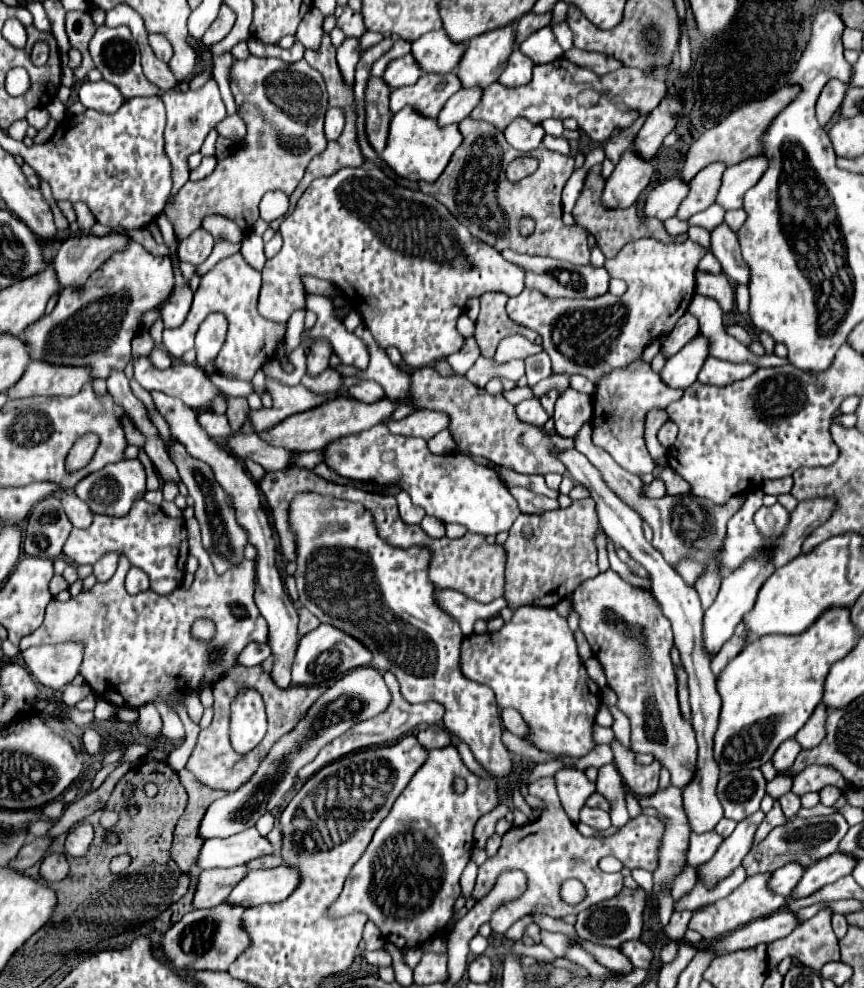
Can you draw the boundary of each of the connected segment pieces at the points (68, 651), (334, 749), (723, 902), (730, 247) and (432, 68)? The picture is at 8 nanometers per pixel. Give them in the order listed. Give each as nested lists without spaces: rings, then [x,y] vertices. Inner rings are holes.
[[[80,643],[40,645],[22,651],[22,661],[40,685],[62,691],[78,675],[82,651],[84,647]]]
[[[384,673],[384,681],[386,681],[386,685],[388,685],[388,689],[390,689],[390,693],[392,693],[392,701],[390,701],[388,709],[386,709],[386,711],[382,711],[380,715],[376,715],[376,717],[368,719],[368,721],[356,723],[356,725],[354,725],[346,735],[340,735],[340,737],[338,737],[338,739],[334,739],[330,745],[326,745],[326,747],[320,751],[320,755],[318,755],[312,763],[308,763],[308,765],[306,765],[304,775],[300,773],[300,777],[308,779],[308,777],[312,777],[318,769],[322,769],[324,765],[328,765],[328,763],[336,761],[338,757],[344,757],[344,755],[348,755],[348,753],[352,753],[352,751],[358,751],[358,749],[364,749],[364,747],[392,743],[392,741],[400,739],[402,735],[410,733],[410,731],[412,731],[416,725],[420,725],[420,723],[434,725],[434,723],[438,723],[438,721],[442,719],[442,715],[444,715],[444,707],[442,707],[440,703],[436,703],[436,701],[428,701],[428,703],[422,703],[422,705],[412,705],[412,703],[408,703],[408,701],[400,695],[398,681],[396,681],[396,677],[394,677],[392,673]]]
[[[754,875],[754,877],[748,877],[734,893],[730,893],[728,897],[716,901],[714,905],[706,905],[702,909],[698,909],[694,913],[694,917],[690,919],[690,925],[688,929],[692,931],[698,931],[706,941],[712,941],[712,939],[718,939],[722,935],[726,935],[728,931],[734,931],[754,919],[762,919],[762,917],[768,917],[772,915],[774,911],[782,909],[786,905],[786,899],[782,895],[774,895],[770,889],[768,889],[768,879],[770,875]]]
[[[718,225],[712,231],[712,253],[720,261],[722,271],[734,281],[734,283],[744,283],[748,285],[750,281],[750,267],[746,267],[742,255],[740,255],[740,245],[736,233],[726,225]]]
[[[444,29],[430,31],[412,43],[412,55],[424,73],[446,75],[456,71],[462,53],[464,47],[454,45]]]

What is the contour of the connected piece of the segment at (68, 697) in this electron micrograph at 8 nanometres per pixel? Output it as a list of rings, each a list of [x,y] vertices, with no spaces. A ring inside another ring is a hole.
[[[84,683],[84,685],[80,685],[80,687],[74,687],[74,685],[68,685],[68,689],[62,693],[62,701],[66,703],[66,705],[76,705],[78,703],[78,699],[82,699],[84,695],[90,695],[92,691],[90,691],[90,687]]]

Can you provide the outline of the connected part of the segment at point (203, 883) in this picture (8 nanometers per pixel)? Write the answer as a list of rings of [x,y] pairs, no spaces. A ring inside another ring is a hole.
[[[230,867],[230,869],[210,869],[198,875],[198,887],[194,893],[192,907],[194,909],[208,909],[216,907],[226,899],[232,887],[246,875],[246,867]]]

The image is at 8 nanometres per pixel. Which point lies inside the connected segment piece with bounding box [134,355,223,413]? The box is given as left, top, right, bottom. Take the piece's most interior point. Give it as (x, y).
(188, 382)

